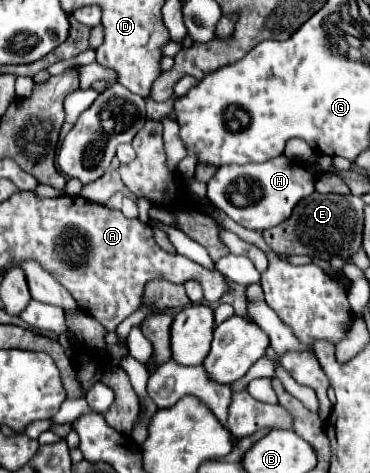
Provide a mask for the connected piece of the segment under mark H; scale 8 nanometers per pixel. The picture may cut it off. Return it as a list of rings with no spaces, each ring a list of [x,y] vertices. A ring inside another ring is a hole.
[[[284,154],[262,164],[228,164],[216,170],[208,182],[208,200],[222,208],[234,222],[250,230],[268,230],[282,224],[294,210],[294,206],[310,196],[316,188],[316,174],[298,160],[290,160]],[[246,186],[246,192],[242,192]]]

